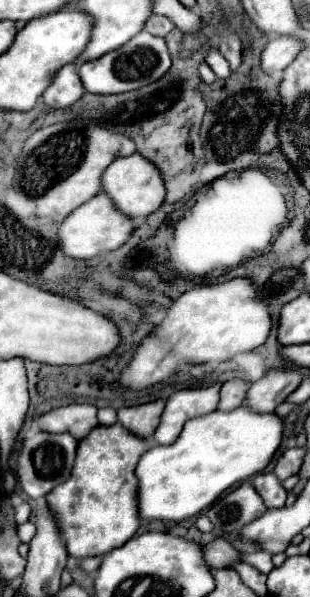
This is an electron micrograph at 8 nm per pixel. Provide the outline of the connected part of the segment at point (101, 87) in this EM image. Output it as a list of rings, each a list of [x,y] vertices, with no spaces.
[[[137,34],[121,48],[107,52],[97,60],[81,64],[79,76],[83,80],[85,90],[91,94],[121,94],[121,92],[139,90],[151,80],[163,78],[169,68],[171,68],[171,58],[165,40],[151,34]]]

